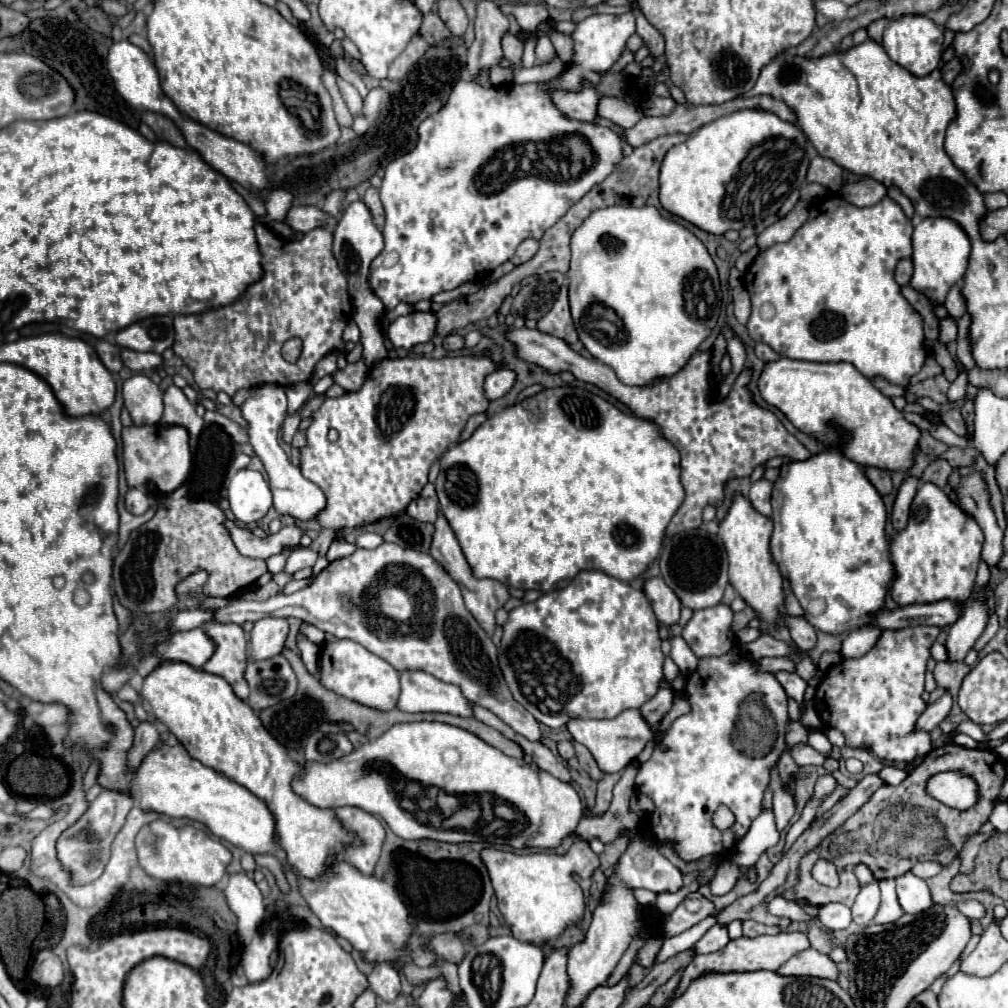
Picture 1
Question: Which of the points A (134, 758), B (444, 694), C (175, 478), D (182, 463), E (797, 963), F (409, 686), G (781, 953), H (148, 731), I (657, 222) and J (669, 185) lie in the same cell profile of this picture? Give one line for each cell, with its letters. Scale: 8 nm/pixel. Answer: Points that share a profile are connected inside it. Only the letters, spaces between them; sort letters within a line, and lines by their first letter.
A H
B F
C D
E
G
I
J

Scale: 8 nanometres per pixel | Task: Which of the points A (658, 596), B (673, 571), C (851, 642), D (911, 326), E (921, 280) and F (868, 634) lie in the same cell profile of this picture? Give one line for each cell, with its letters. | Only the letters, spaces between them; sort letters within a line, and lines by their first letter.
A
B
C F
D
E

